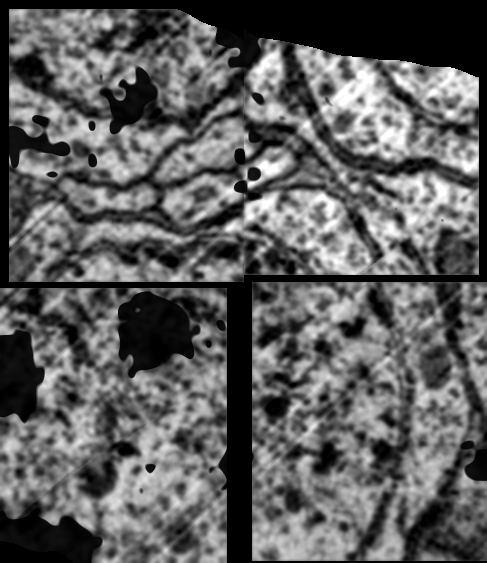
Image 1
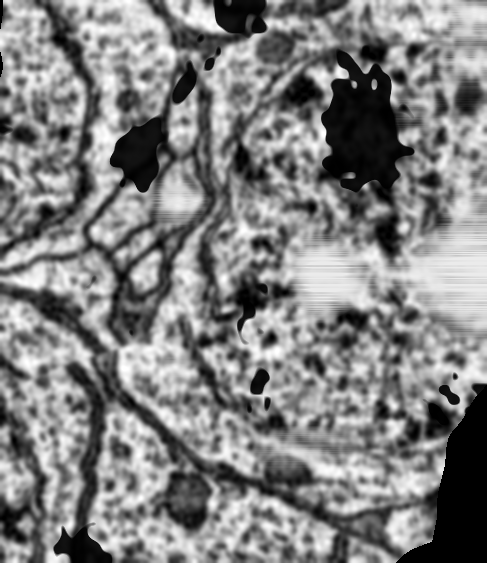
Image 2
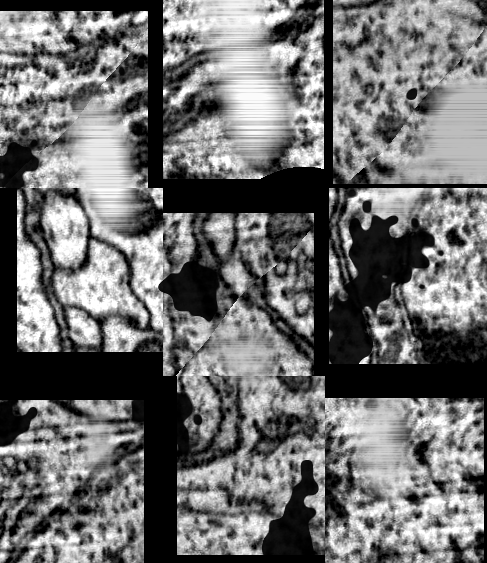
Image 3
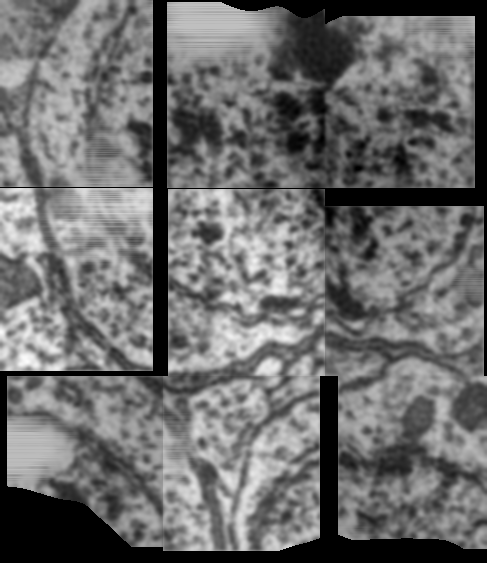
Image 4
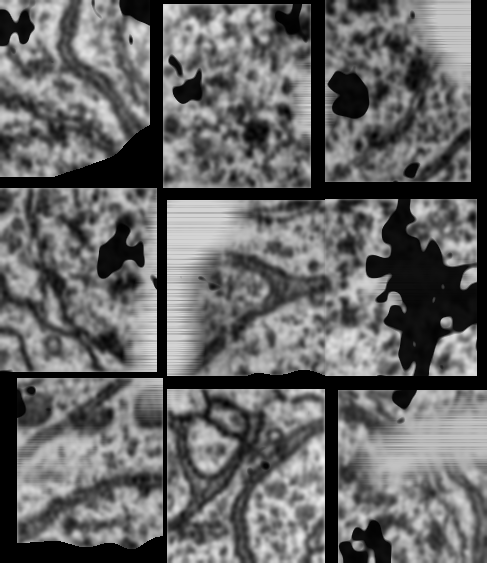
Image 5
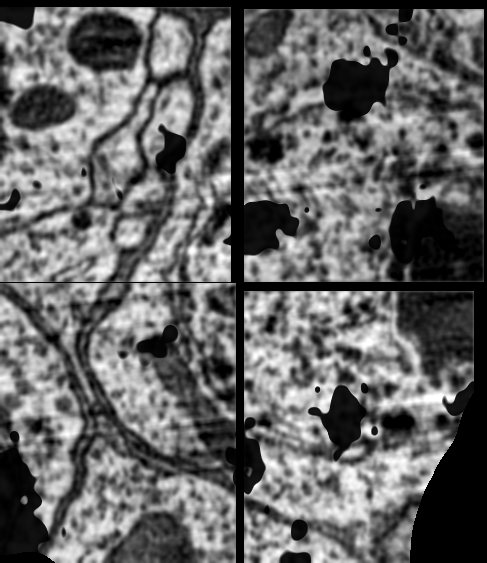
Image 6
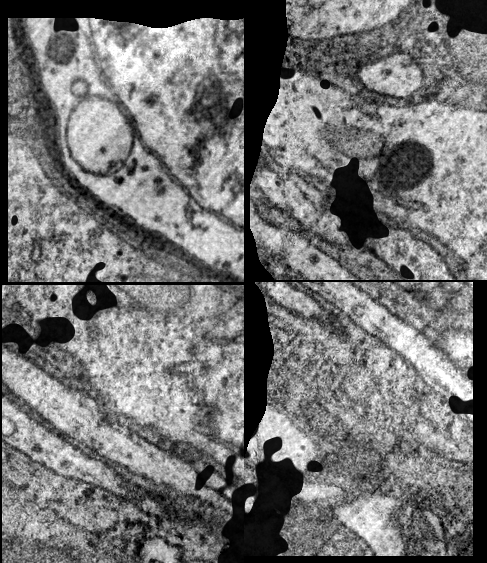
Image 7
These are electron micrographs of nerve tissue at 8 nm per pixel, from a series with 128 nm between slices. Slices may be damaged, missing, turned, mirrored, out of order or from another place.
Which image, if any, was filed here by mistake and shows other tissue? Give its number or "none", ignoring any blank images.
7

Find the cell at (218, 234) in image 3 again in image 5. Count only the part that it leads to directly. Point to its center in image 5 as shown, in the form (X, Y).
(212, 451)

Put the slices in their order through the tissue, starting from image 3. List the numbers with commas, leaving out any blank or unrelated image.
3, 6, 4, 2, 1, 5

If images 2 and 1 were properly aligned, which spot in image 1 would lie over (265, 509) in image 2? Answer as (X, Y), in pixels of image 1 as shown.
(476, 345)

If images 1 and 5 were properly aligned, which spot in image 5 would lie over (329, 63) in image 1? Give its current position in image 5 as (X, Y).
(314, 460)

